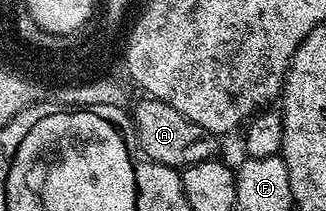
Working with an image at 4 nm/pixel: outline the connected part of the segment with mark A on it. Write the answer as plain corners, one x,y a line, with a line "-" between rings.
142,97
132,110
137,146
147,160
162,163
164,168
182,171
194,163
213,160
219,153
219,138
205,128
188,121
174,107
156,98

